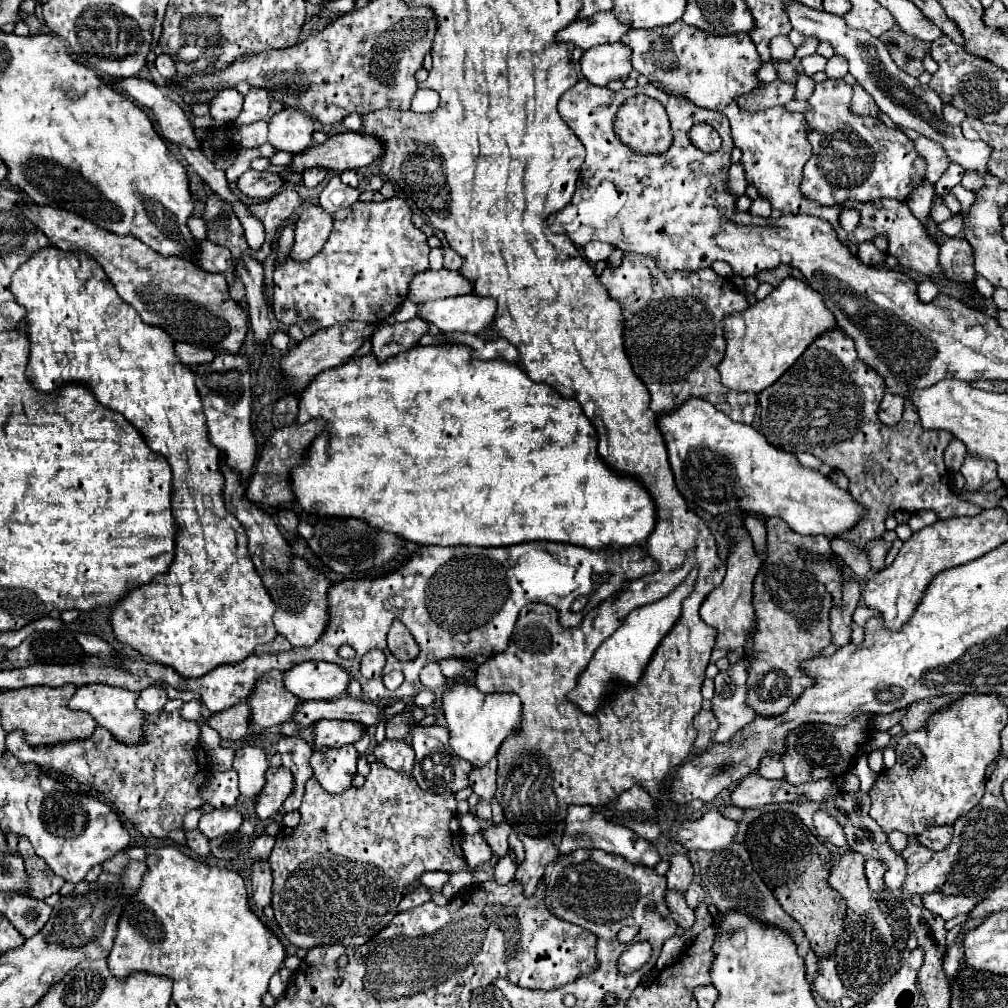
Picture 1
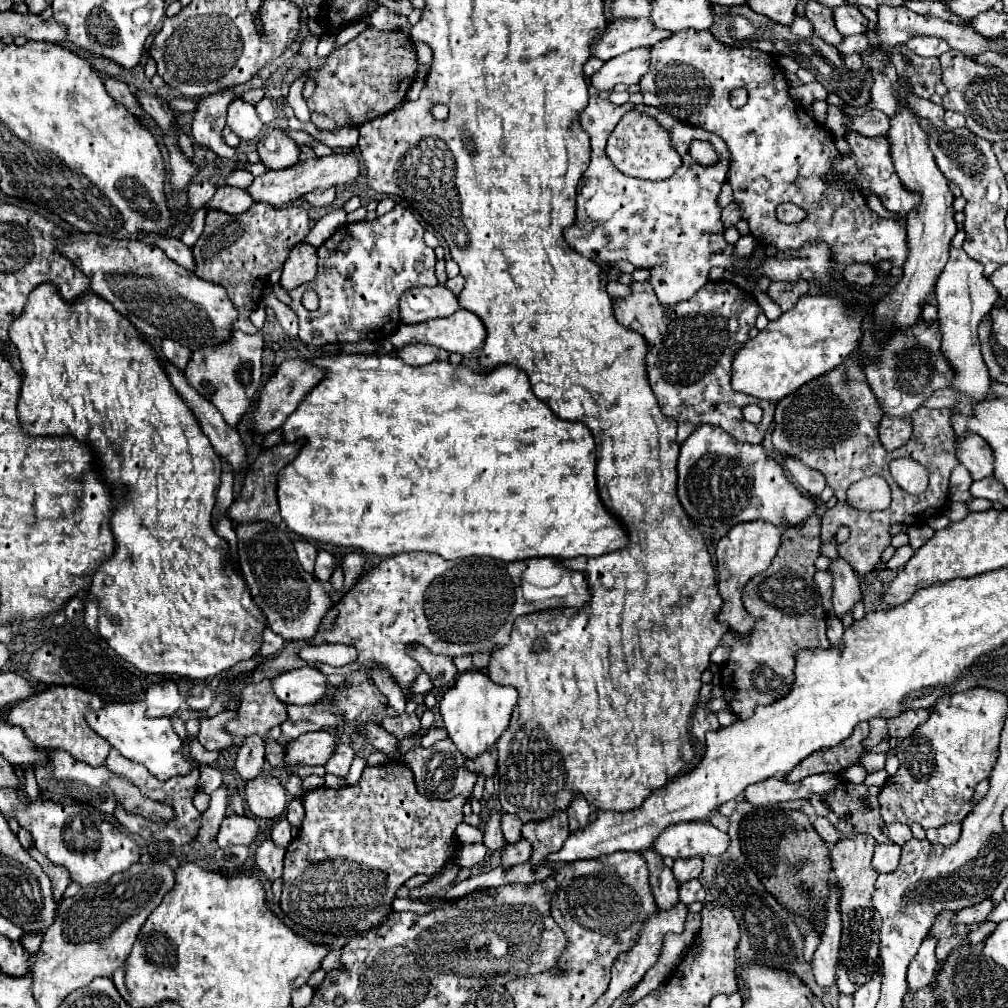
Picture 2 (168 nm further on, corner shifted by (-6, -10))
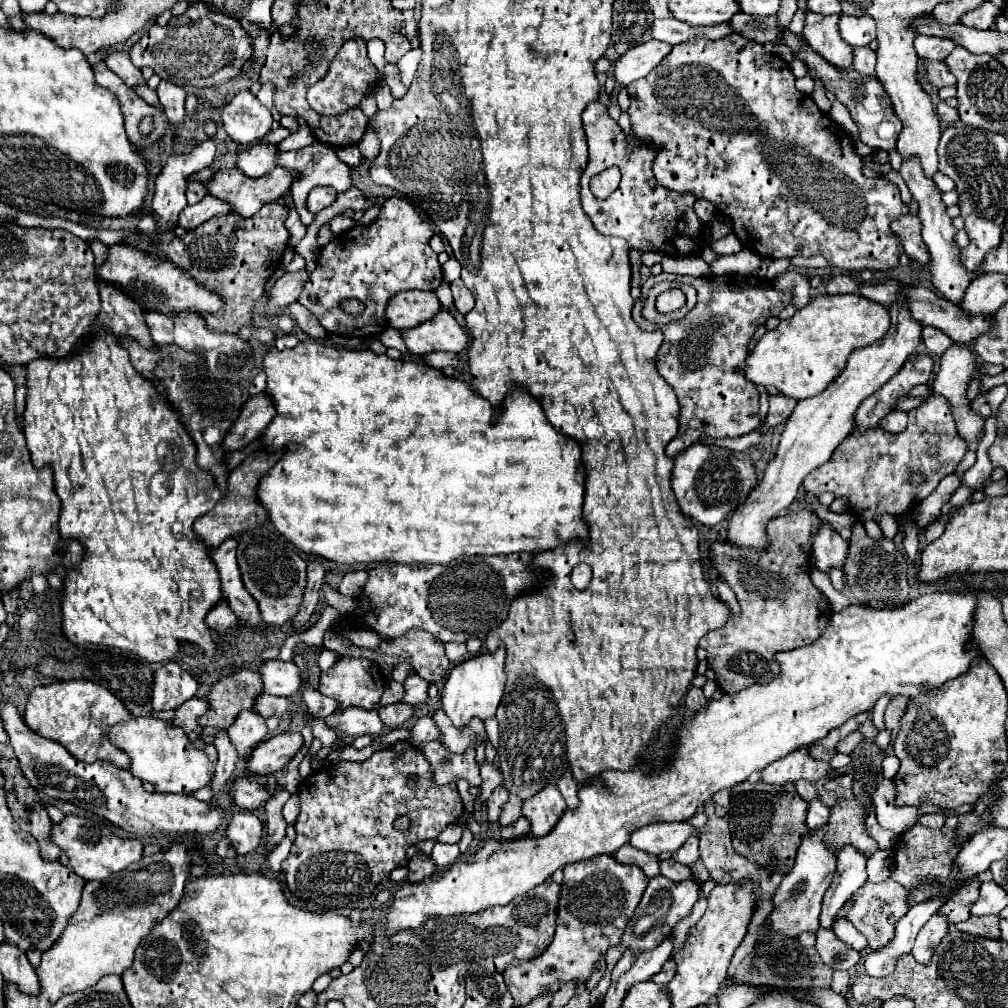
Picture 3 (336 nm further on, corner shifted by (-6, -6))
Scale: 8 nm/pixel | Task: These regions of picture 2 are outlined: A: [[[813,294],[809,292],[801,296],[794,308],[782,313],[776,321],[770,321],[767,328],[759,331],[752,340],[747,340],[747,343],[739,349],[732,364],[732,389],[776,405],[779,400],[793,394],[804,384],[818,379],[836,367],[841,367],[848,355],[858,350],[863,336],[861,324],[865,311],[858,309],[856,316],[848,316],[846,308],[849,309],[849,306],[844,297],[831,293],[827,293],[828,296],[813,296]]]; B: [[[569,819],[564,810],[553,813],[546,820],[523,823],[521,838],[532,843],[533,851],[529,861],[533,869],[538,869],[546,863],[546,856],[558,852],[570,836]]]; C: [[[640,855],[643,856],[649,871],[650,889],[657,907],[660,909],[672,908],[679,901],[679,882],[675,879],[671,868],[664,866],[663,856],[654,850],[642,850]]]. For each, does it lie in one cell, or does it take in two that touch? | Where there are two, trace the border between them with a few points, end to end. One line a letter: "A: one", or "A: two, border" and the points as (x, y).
A: one
B: one
C: one

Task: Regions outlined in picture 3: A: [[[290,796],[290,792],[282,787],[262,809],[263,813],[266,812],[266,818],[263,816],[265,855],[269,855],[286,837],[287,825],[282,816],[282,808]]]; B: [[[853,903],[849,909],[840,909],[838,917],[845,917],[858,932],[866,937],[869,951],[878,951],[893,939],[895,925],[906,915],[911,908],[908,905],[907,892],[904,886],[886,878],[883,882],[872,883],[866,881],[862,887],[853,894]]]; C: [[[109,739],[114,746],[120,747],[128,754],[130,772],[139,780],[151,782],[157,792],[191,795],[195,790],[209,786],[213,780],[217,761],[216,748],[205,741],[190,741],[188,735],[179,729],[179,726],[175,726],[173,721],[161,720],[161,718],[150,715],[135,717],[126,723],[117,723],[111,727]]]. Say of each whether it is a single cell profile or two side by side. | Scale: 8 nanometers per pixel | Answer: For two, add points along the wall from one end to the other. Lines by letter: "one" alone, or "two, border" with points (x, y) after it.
A: one
B: one
C: one

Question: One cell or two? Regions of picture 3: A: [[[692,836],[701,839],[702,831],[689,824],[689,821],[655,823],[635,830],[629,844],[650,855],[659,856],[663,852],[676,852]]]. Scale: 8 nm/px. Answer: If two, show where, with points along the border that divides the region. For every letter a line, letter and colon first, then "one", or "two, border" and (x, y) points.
A: one

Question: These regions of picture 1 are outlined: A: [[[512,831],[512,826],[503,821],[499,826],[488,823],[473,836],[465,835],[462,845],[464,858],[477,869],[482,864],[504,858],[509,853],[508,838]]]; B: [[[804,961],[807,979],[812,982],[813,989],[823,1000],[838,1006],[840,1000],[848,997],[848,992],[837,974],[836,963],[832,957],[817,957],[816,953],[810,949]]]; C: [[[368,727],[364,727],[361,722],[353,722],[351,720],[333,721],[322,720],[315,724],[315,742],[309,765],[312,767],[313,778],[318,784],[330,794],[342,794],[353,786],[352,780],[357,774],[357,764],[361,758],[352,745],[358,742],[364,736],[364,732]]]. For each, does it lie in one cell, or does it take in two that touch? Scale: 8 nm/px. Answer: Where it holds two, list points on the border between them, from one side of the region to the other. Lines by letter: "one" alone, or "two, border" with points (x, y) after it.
A: two, border (479, 833), (491, 850), (494, 859)
B: two, border (818, 957), (818, 971), (812, 982)
C: two, border (351, 745), (332, 747), (313, 747)

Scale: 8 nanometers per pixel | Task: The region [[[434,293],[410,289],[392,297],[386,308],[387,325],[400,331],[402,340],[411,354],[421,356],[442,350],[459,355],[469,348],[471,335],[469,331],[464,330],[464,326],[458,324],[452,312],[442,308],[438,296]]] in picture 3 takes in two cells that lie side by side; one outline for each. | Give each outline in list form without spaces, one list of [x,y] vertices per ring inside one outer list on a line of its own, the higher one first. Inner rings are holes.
[[[410,289],[391,298],[386,308],[387,325],[396,330],[414,328],[443,310],[434,291]]]
[[[447,309],[414,328],[399,331],[409,353],[416,356],[441,350],[459,355],[467,351],[471,342],[469,331]]]

